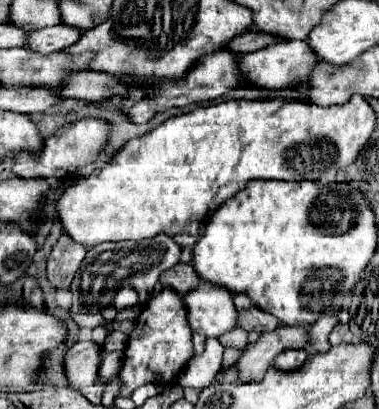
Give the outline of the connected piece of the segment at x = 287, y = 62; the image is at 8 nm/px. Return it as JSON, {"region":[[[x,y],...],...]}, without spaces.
{"region":[[[289,40],[289,42],[277,42],[275,46],[267,46],[265,50],[257,50],[257,52],[249,52],[243,54],[239,58],[239,66],[245,74],[245,78],[259,88],[287,88],[287,86],[295,86],[299,82],[309,80],[313,68],[315,68],[317,56],[313,54],[313,50],[309,50],[309,44],[303,40]]]}

